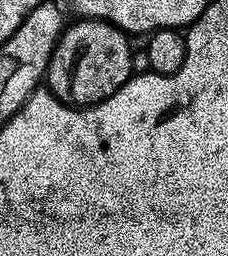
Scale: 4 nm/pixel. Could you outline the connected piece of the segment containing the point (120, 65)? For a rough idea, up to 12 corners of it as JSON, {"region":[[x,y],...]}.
{"region":[[113,22],[62,31],[45,85],[95,106],[132,77],[131,39]]}

